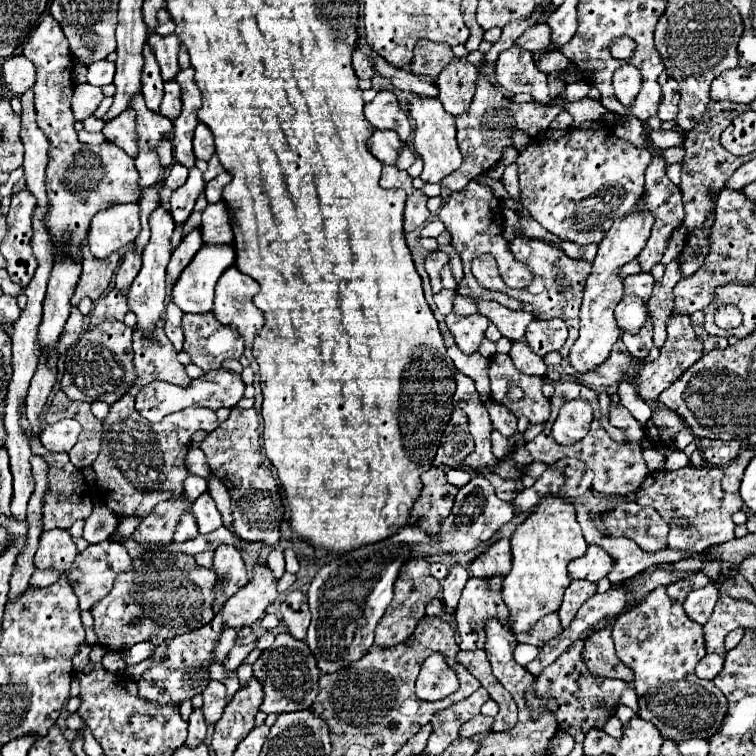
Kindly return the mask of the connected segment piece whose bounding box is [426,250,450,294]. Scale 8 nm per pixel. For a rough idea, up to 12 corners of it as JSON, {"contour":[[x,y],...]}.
{"contour":[[432,252],[426,258],[426,272],[432,292],[442,290],[440,270],[450,262],[448,254]]}

